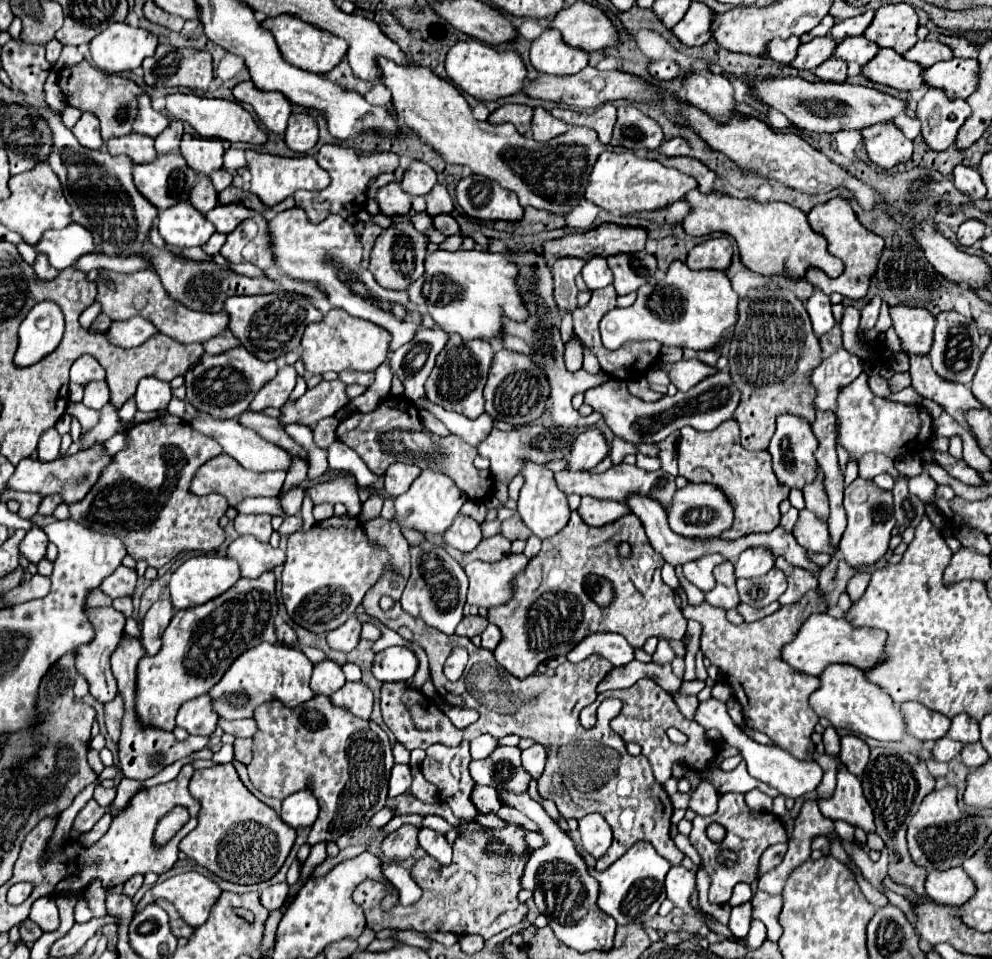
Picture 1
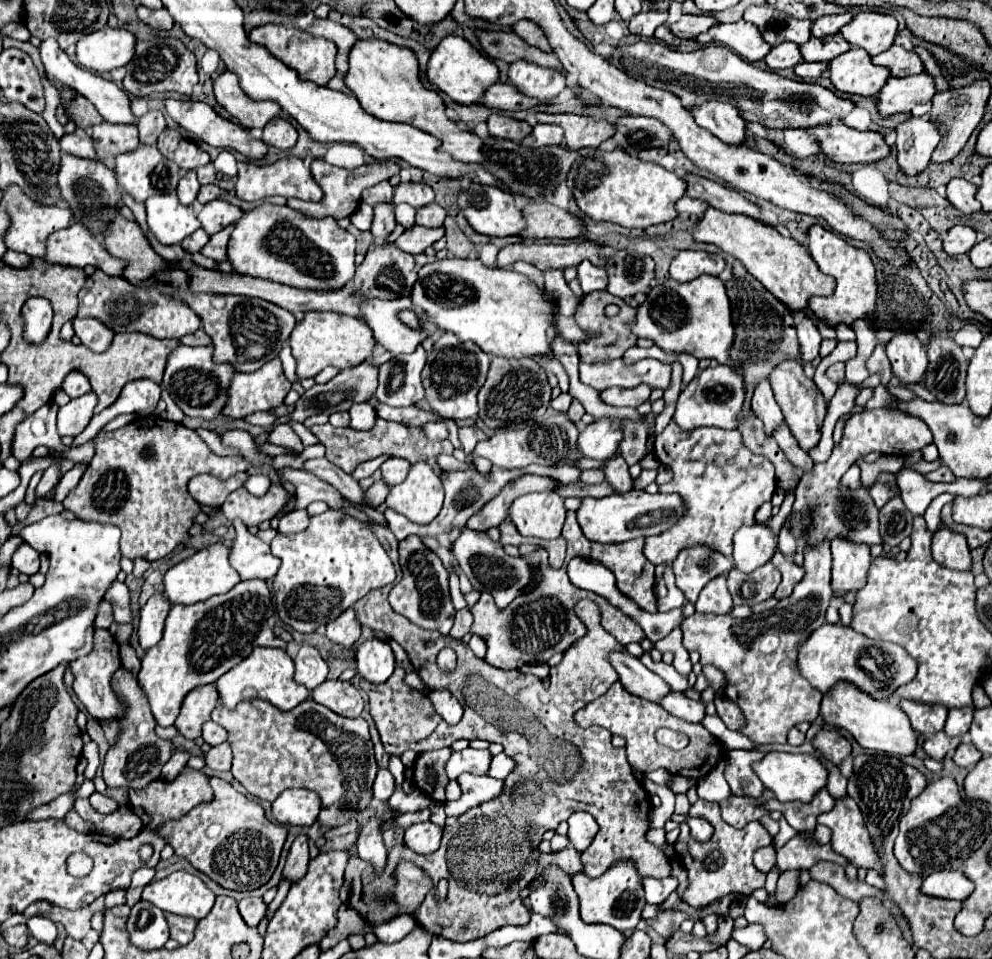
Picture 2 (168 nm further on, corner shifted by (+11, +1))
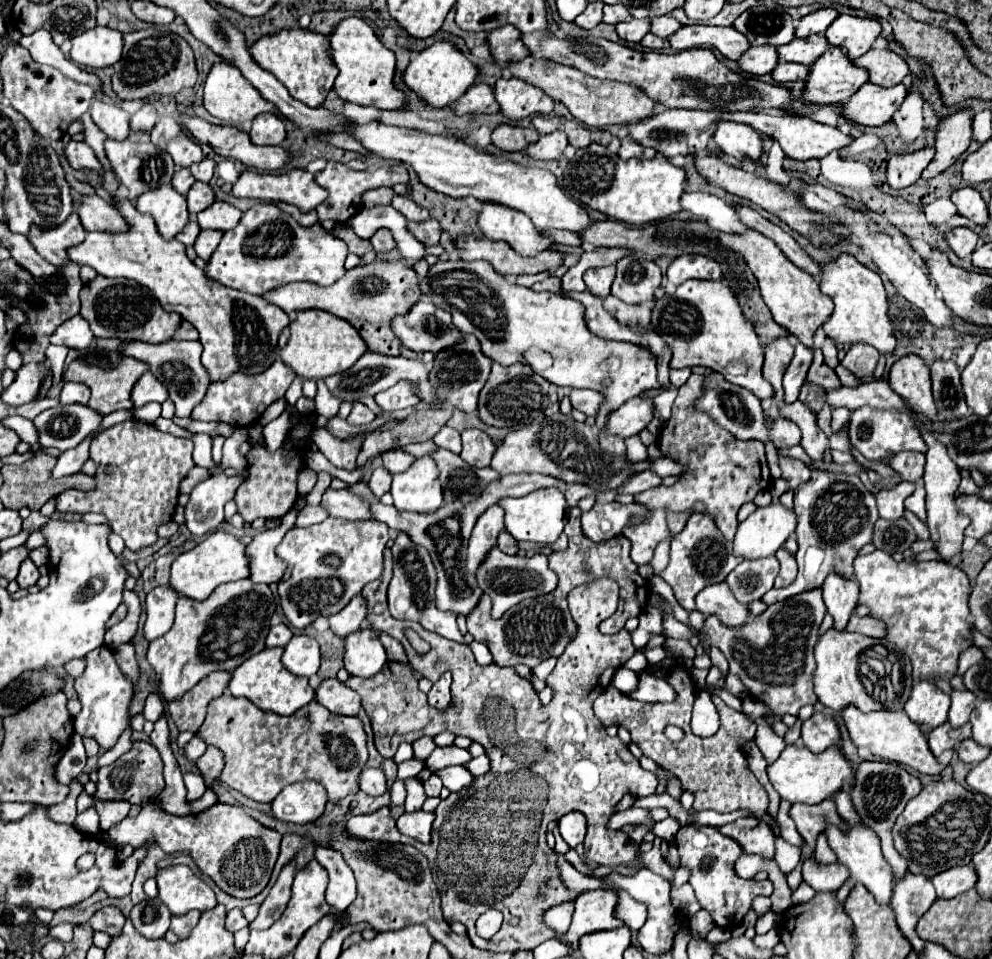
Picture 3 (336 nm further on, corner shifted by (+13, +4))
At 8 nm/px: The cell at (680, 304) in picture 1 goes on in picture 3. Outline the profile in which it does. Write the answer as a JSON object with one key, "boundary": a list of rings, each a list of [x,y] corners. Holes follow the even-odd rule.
{"boundary":[[[687,280],[675,294],[665,294],[655,302],[651,326],[671,348],[671,368],[709,366],[721,372],[725,380],[751,390],[757,398],[773,398],[773,386],[763,378],[763,346],[757,334],[743,318],[733,292],[719,280]]]}

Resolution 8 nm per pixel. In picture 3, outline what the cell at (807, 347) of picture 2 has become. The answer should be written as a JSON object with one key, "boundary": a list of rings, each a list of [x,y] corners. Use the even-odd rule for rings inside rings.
{"boundary":[[[797,342],[795,344],[795,356],[783,376],[783,388],[785,388],[785,400],[793,402],[799,398],[799,392],[801,392],[801,386],[807,378],[807,370],[813,362],[813,350],[807,348],[805,344]]]}

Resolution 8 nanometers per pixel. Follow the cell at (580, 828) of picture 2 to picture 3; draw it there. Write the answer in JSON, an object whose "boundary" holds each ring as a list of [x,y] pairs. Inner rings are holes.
{"boundary":[[[581,812],[565,814],[559,820],[559,832],[561,832],[563,840],[569,844],[569,848],[575,848],[575,846],[583,844],[583,840],[585,840],[585,834],[587,834],[587,818]]]}

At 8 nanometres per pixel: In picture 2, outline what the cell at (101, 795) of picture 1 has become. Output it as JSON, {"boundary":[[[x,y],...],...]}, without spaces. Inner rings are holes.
{"boundary":[[[93,793],[91,797],[89,797],[89,801],[91,801],[91,805],[99,811],[99,813],[103,813],[103,815],[109,815],[111,811],[119,811],[119,807],[127,807],[127,803],[117,803],[115,799],[109,799],[109,797],[105,797],[105,795],[101,795],[101,793]]]}

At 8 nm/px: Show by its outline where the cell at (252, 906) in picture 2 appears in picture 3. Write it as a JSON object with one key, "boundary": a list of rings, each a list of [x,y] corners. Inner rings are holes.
{"boundary":[[[233,908],[233,910],[227,914],[227,928],[229,928],[229,932],[237,932],[237,930],[245,928],[247,924],[249,924],[249,922],[245,920],[241,908]]]}

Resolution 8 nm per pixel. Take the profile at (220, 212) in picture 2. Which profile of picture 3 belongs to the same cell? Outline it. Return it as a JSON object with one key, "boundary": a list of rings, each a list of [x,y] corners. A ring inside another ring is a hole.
{"boundary":[[[215,200],[209,208],[205,208],[203,212],[197,214],[197,222],[203,230],[211,228],[211,230],[231,230],[235,228],[235,224],[241,220],[241,210],[227,204],[227,202],[221,202],[221,200]]]}

